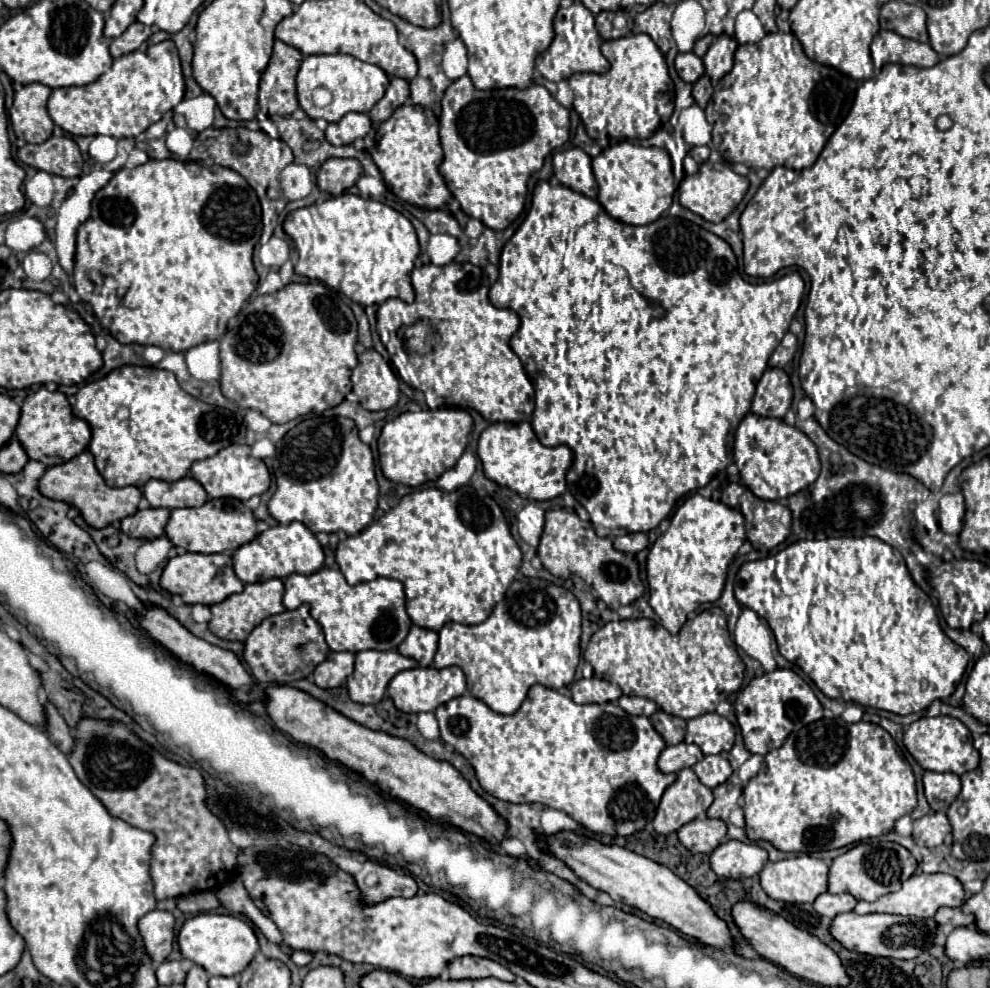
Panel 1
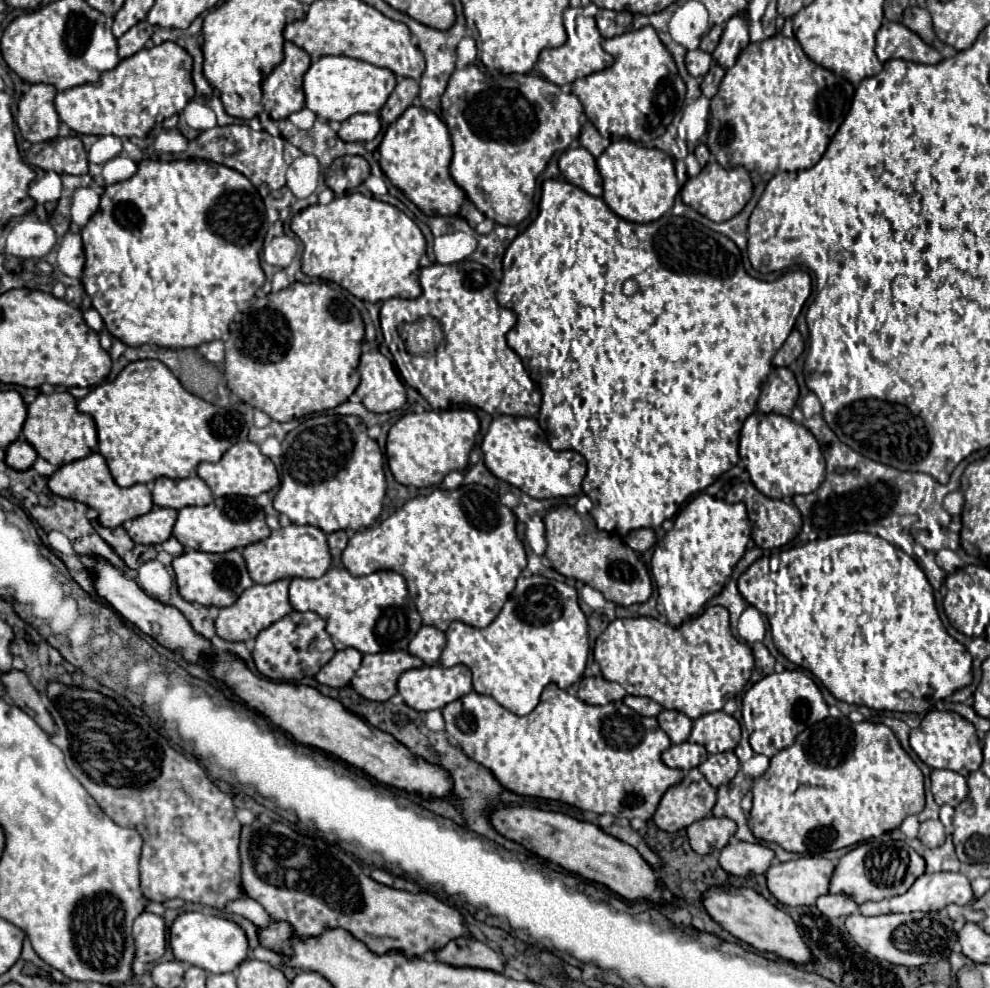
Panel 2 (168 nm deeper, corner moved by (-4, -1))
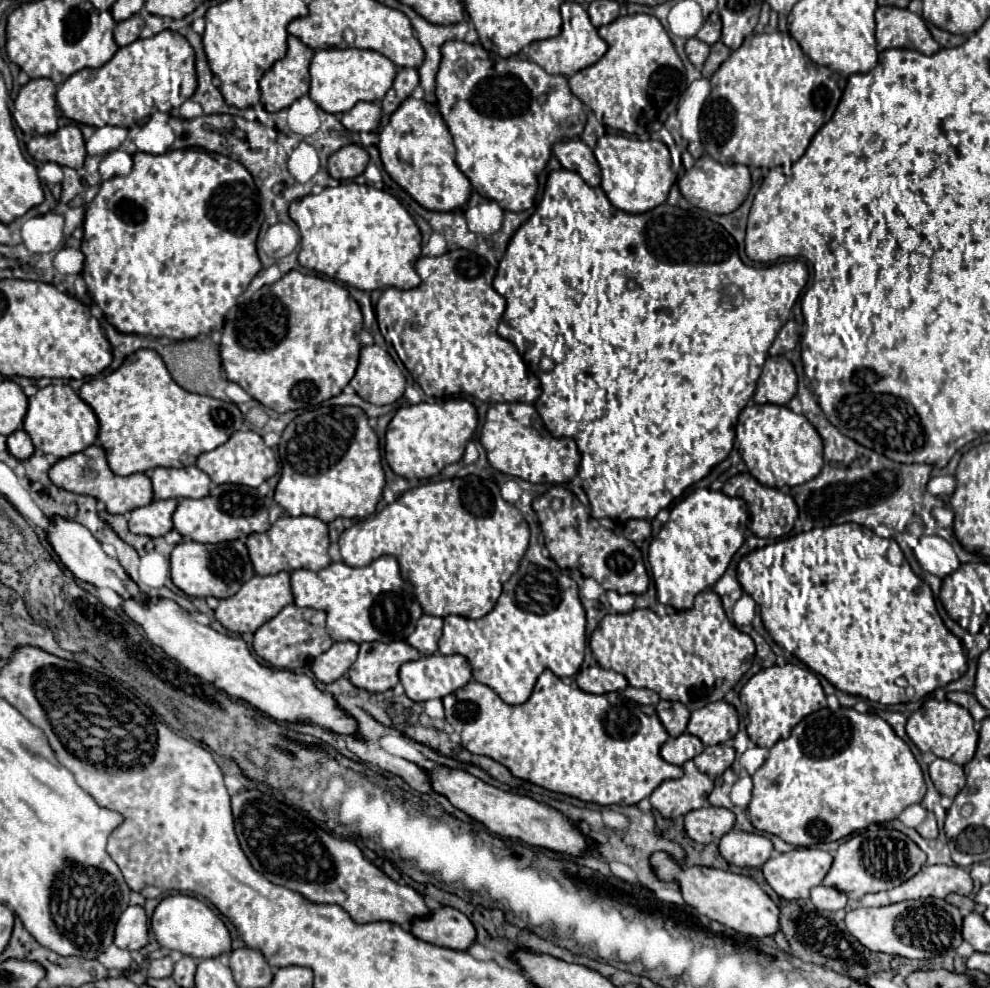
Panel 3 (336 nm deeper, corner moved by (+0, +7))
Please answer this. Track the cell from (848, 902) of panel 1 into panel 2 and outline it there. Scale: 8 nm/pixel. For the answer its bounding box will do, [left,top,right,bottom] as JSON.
[817,893,859,917]

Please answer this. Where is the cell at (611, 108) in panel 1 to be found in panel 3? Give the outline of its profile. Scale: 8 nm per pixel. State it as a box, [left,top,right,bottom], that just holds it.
[569,13,687,135]

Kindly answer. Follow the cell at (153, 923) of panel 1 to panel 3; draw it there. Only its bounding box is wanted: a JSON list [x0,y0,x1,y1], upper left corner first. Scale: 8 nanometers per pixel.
[113,905,149,951]

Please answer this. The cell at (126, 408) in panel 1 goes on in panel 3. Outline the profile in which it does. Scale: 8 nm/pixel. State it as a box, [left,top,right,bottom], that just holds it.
[79,349,243,475]

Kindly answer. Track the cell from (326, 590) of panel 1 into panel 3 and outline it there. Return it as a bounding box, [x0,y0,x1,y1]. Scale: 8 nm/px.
[291,555,423,641]

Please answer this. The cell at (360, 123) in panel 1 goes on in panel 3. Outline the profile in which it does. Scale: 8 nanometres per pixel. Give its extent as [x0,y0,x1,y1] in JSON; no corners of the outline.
[341,103,381,131]

